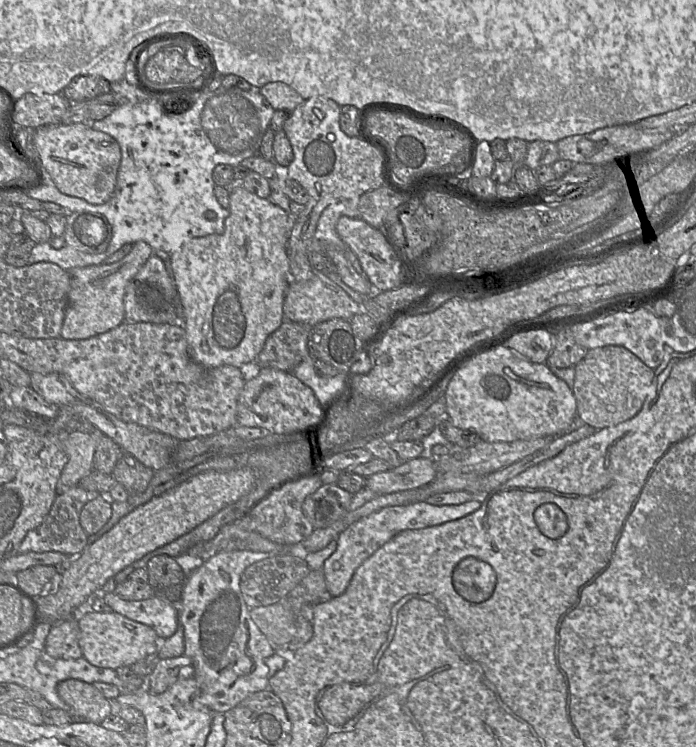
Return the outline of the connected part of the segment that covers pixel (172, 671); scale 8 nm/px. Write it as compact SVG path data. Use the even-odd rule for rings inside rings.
M185 655L159 660L153 672L146 678L147 691L154 695L165 692L178 680L181 669L189 666L192 666L192 660Z

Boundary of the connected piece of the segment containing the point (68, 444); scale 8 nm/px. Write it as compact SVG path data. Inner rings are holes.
M72 431L61 436L61 443L68 460L58 481L57 494L78 485L80 480L94 469L93 458L96 448L93 437L87 431Z

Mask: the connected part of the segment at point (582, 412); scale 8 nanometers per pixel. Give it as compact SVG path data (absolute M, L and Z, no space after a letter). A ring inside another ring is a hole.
M622 346L590 349L574 369L572 391L577 403L578 418L596 430L633 418L641 410L654 379L654 370Z

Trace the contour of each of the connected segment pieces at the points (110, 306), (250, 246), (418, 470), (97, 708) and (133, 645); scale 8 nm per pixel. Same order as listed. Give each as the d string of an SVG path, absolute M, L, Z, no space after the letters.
M138 241L121 260L99 265L74 268L70 273L71 286L65 310L61 337L80 340L107 332L125 321L124 296L126 289L144 263L153 255L154 250L145 241Z
M238 187L230 192L229 201L229 216L225 220L223 232L220 234L193 238L188 242L183 243L178 250L170 254L171 267L173 271L173 280L177 287L182 305L182 325L186 333L188 352L191 358L205 367L213 368L231 365L240 368L244 375L244 380L246 380L246 369L248 366L253 365L256 357L263 349L268 336L278 329L284 321L283 304L291 280L289 259L287 256L287 242L293 227L293 218L282 208L273 204L269 199L262 199L257 195L248 192L243 187Z
M414 458L398 467L366 477L366 487L379 495L422 488L438 475L436 459Z
M68 679L58 684L57 693L71 707L74 722L101 724L111 714L111 701L90 683Z
M87 611L77 616L79 626L79 646L89 663L101 668L118 669L131 666L157 652L161 638L149 626L131 620L117 612Z

